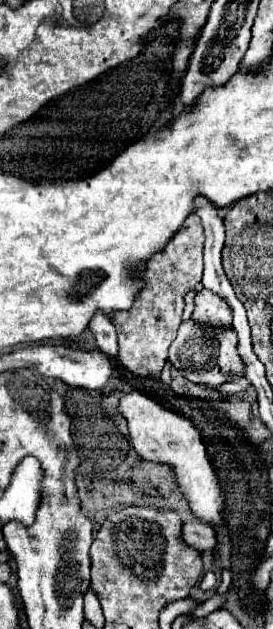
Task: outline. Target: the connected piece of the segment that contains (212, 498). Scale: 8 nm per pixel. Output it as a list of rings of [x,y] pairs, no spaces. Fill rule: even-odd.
[[[132,390],[132,392],[124,394],[118,402],[118,410],[128,422],[130,440],[132,440],[136,452],[146,460],[170,464],[176,472],[178,486],[180,486],[182,494],[186,496],[192,512],[196,512],[196,516],[202,518],[204,522],[218,528],[222,522],[220,512],[222,512],[224,498],[220,494],[216,474],[206,458],[206,448],[200,440],[198,430],[192,426],[192,422],[188,418],[164,408],[160,402],[156,402],[142,390]]]

